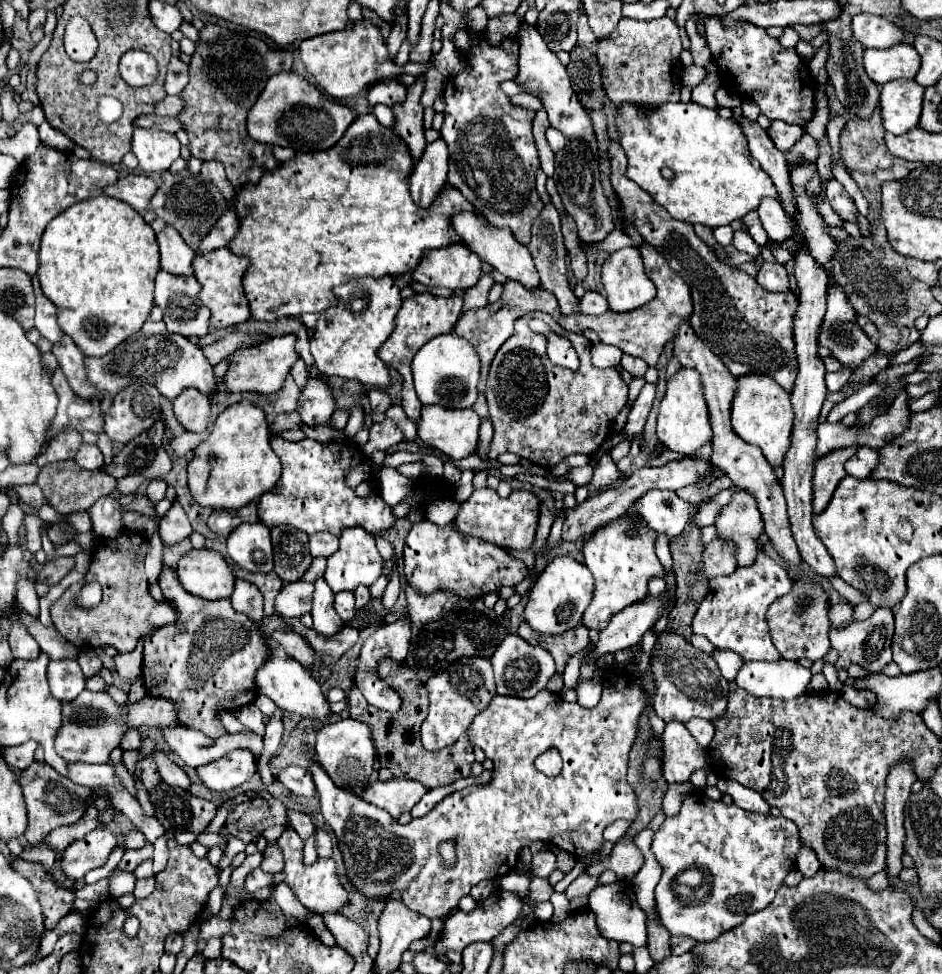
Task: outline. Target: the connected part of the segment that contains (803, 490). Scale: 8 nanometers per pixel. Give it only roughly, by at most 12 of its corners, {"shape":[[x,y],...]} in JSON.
{"shape":[[793,252],[799,308],[795,424],[783,494],[801,558],[831,578],[835,564],[811,524],[817,416],[827,388],[819,324],[827,270]]}

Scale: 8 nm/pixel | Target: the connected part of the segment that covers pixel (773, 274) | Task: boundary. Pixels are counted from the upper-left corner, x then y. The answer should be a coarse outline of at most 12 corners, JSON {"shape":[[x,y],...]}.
{"shape":[[765,262],[755,280],[771,292],[789,290],[781,264]]}

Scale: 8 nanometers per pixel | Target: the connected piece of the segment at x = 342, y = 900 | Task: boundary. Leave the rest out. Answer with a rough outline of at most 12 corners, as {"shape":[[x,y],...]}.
{"shape":[[291,826],[275,840],[283,882],[305,908],[339,912],[347,892],[333,858],[303,862],[303,840]]}

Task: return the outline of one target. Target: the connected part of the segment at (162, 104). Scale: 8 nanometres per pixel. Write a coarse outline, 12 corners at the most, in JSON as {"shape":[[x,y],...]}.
{"shape":[[165,96],[155,106],[159,116],[177,116],[183,108],[179,96]]}

